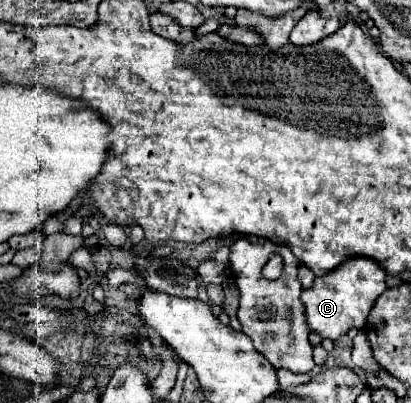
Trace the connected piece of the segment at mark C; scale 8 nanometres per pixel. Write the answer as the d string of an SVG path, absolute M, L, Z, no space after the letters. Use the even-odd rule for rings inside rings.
M366 256L346 258L338 268L314 280L312 288L302 292L302 302L306 306L306 320L312 332L318 332L322 338L338 340L352 326L362 328L366 324L368 312L378 300L378 296L386 290L386 270L380 268L376 260Z

